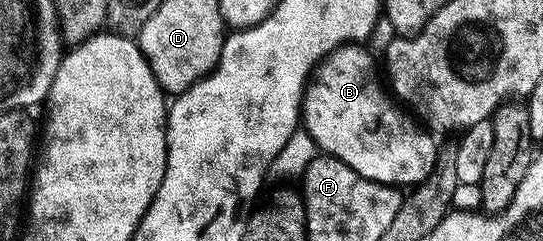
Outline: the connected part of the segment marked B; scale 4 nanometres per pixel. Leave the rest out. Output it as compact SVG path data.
M358 45L340 46L337 50L331 51L318 65L309 80L306 94L302 100L300 115L304 120L305 131L311 135L317 146L325 154L334 155L352 169L356 169L356 173L360 173L372 181L391 185L403 185L402 183L417 185L423 183L433 174L434 163L438 159L439 148L434 147L435 136L429 130L419 126L391 98L380 79L380 84L378 84L378 79L374 76L374 63L370 60L370 57L372 57L371 52L366 49L361 51L360 48L361 46Z

